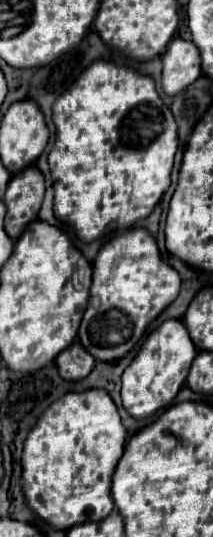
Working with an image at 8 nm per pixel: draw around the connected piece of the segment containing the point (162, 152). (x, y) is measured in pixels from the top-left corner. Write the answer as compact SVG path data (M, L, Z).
M97 60L55 100L52 121L56 128L56 140L49 152L49 168L55 188L53 212L55 218L75 228L79 240L93 242L109 232L125 230L153 212L155 204L169 188L173 156L179 140L175 118L159 98L151 76L107 60Z

